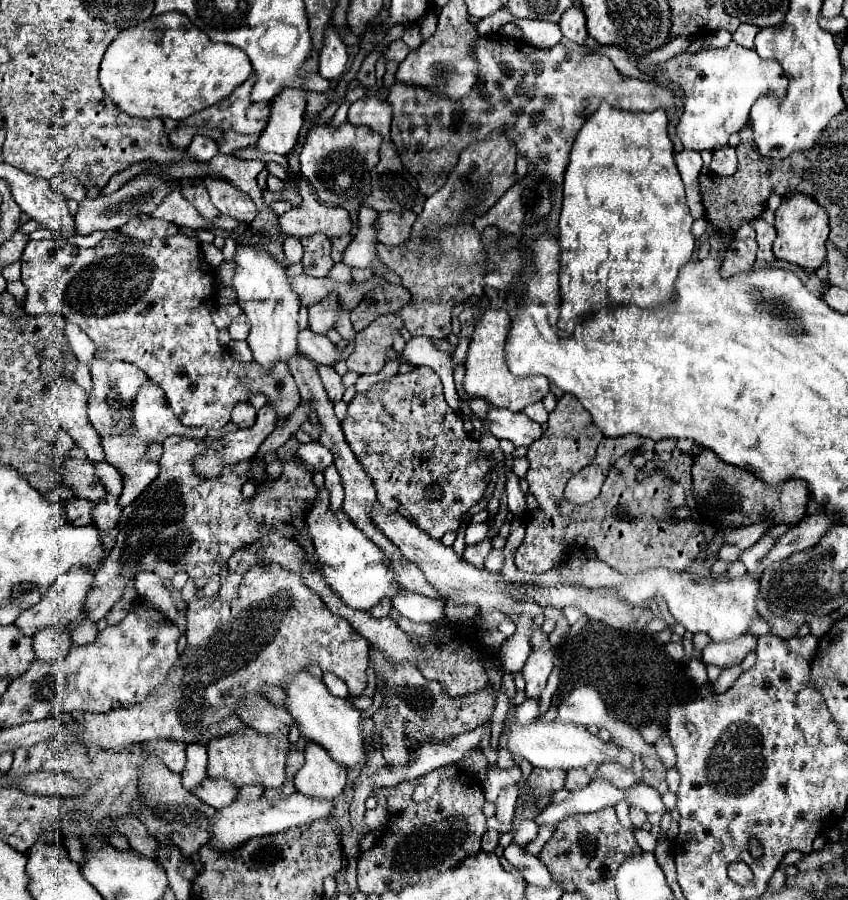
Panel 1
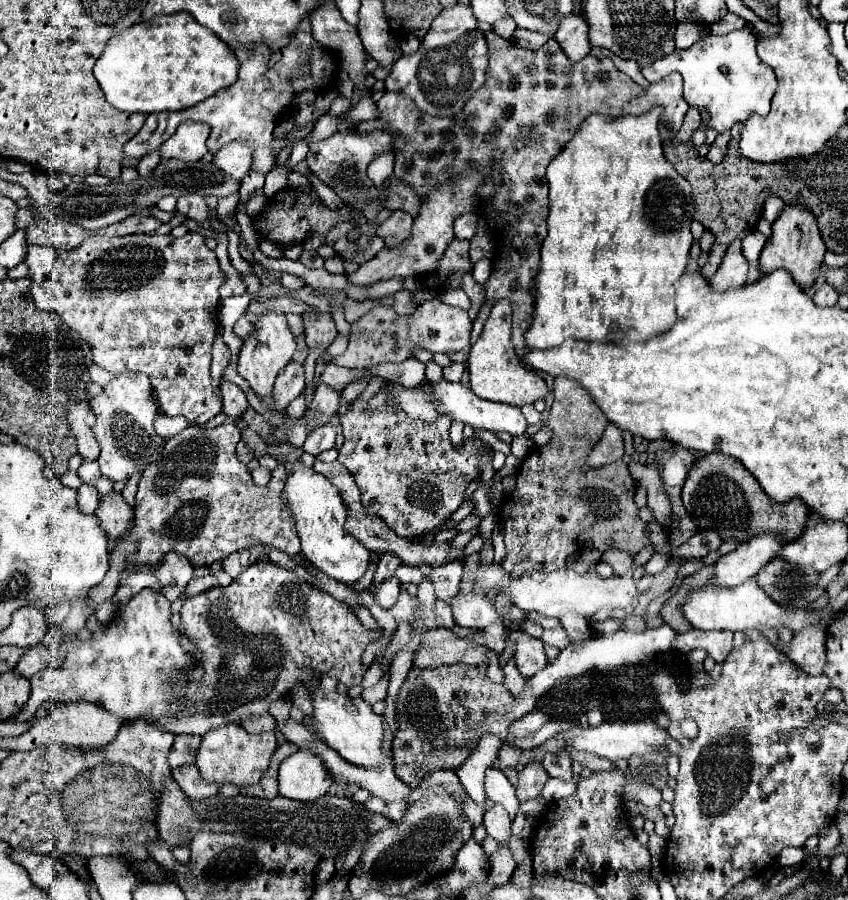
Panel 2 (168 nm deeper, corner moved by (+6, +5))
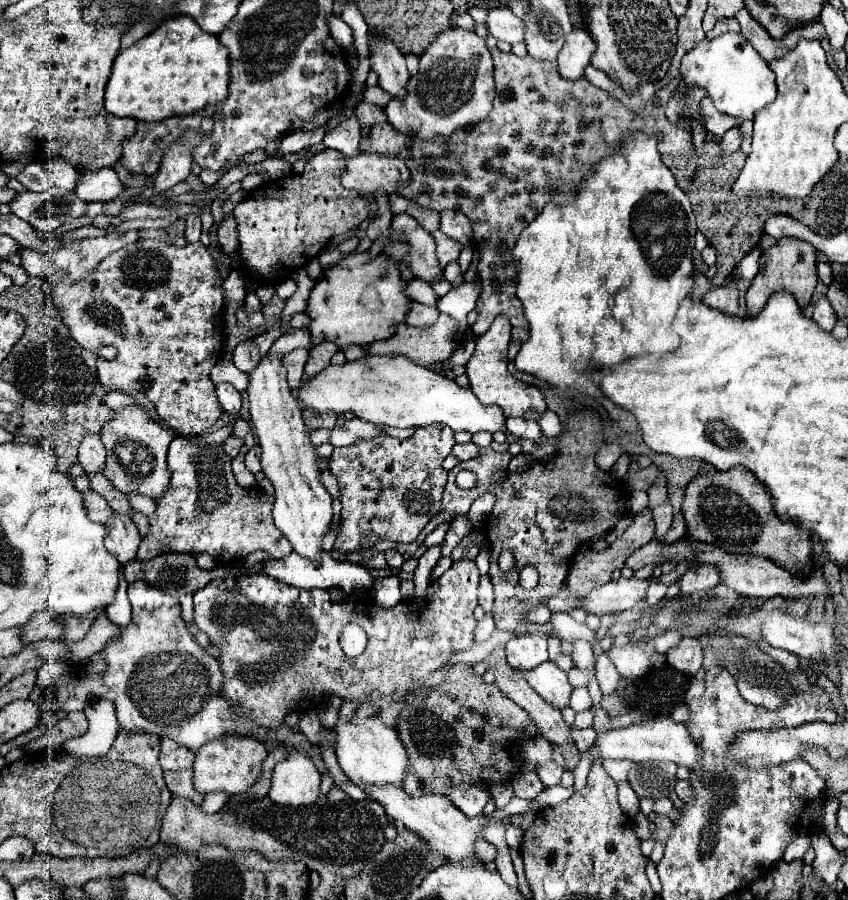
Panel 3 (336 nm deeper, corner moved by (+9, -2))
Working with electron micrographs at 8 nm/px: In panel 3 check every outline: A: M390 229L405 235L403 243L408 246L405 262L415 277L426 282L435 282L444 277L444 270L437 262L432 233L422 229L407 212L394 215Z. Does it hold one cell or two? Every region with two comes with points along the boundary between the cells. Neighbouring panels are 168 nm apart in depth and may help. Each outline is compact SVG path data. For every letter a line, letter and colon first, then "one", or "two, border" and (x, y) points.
A: one

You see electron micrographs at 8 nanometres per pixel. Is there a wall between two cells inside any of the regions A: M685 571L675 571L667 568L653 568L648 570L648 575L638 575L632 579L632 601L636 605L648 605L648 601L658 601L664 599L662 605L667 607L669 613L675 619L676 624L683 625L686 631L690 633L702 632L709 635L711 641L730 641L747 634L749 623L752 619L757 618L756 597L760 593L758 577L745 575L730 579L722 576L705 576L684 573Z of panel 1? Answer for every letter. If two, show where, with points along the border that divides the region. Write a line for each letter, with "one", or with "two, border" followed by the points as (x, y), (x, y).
A: one

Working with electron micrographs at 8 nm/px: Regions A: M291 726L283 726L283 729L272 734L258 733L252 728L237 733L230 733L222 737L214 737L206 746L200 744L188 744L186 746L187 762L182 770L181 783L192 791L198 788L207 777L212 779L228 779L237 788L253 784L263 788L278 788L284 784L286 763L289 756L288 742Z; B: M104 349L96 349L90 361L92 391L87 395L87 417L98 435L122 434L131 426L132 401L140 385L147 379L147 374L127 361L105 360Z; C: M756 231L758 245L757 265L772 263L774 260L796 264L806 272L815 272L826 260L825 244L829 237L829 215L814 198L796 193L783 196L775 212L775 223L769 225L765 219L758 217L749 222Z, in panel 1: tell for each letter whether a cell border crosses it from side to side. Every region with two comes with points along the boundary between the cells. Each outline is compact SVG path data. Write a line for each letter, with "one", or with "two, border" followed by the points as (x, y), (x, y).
A: two, border (205, 746), (207, 761), (208, 776)
B: one
C: two, border (773, 224), (776, 235), (773, 240), (772, 251), (776, 259)

